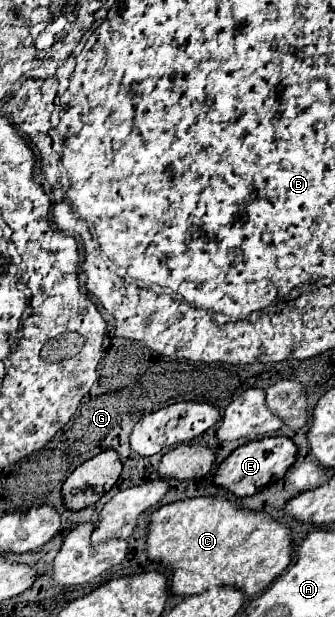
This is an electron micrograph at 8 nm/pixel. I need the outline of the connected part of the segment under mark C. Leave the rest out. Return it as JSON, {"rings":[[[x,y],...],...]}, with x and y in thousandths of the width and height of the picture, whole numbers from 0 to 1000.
{"rings":[[[600,804],[493,817],[451,833],[439,849],[433,898],[439,908],[469,908],[510,930],[510,963],[558,969],[600,963],[636,950],[701,950],[731,966],[755,969],[803,953],[821,934],[869,914],[869,865],[863,856],[827,849],[797,833],[761,833],[725,823],[707,823],[660,804]]]}

